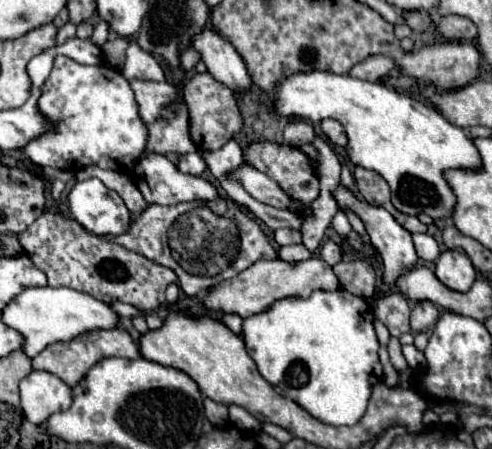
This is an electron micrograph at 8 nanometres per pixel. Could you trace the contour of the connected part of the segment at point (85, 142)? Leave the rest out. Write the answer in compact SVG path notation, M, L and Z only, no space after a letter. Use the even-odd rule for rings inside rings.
M56 56L50 78L42 88L38 108L58 124L58 132L34 140L22 152L38 166L78 172L86 166L130 172L142 158L148 126L138 114L138 104L128 80L114 68L90 68L66 56ZM78 100L78 102L76 102Z

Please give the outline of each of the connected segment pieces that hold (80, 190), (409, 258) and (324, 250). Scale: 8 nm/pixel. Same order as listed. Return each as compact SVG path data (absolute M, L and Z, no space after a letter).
M90 178L78 182L70 196L68 208L72 218L78 220L92 234L120 236L128 232L132 218L118 192L106 188L100 180Z
M354 204L354 212L364 222L368 238L384 262L382 282L394 284L402 268L412 268L418 262L418 254L408 230L404 230L388 212L380 210L380 206L370 208L370 212L360 212L360 204L358 210Z
M324 240L324 242L320 244L320 258L322 258L322 260L326 260L330 266L338 264L338 262L342 260L338 244L334 244L332 240Z

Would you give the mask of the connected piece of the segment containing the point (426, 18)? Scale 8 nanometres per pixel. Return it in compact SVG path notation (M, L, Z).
M402 12L402 16L404 16L406 24L408 24L414 32L426 30L426 26L432 22L430 14L426 14L426 12Z

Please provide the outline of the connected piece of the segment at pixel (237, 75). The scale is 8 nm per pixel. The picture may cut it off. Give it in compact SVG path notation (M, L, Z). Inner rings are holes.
M204 30L192 40L192 48L200 52L204 64L208 66L208 72L220 84L224 84L234 92L252 88L254 82L248 74L244 58L226 38L222 38L214 30Z

